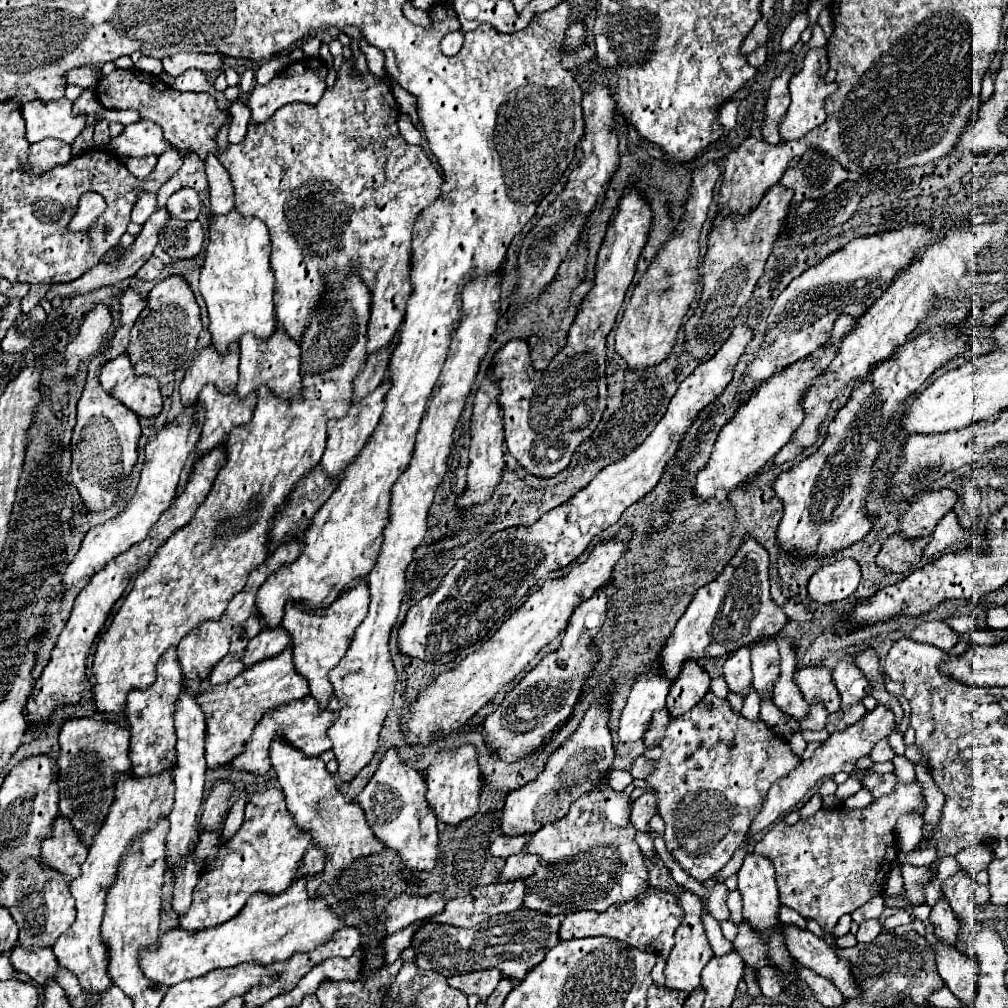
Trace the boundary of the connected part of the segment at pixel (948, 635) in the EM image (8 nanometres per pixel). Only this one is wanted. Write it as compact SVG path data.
M932 620L932 622L922 622L918 624L910 638L918 640L918 642L924 642L924 644L932 644L932 646L938 646L946 652L952 650L952 646L958 642L958 634L948 628L944 622L938 622L938 620Z

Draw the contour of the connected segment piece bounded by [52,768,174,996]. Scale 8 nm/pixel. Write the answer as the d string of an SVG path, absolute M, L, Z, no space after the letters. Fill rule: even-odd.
M164 770L162 774L136 778L132 772L124 772L114 786L114 802L110 806L110 812L106 814L100 832L94 836L94 842L90 846L88 858L82 864L80 876L70 882L70 894L76 900L76 922L64 932L56 944L52 946L54 956L58 960L58 966L70 970L86 994L90 996L102 996L112 988L112 980L108 976L108 962L110 952L104 940L100 938L100 922L104 914L104 898L110 892L110 888L116 882L118 866L122 862L122 854L128 850L132 840L150 830L160 820L168 818L170 808L174 804L174 782L172 782L174 770Z

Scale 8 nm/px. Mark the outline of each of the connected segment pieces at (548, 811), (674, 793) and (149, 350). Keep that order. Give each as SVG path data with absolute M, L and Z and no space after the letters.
M610 696L592 700L576 732L554 754L550 754L538 778L508 794L502 816L502 834L518 836L526 832L536 832L542 826L546 826L546 822L556 822L558 818L564 818L572 802L576 802L580 796L588 794L598 786L598 782L608 774L616 758L608 720Z
M706 692L706 696L682 716L670 718L658 746L662 748L662 758L654 762L654 770L646 776L646 786L650 786L658 798L656 810L666 824L666 850L686 874L704 882L726 866L750 830L770 786L790 774L800 764L800 758L792 754L788 742L778 738L764 720L744 718L732 710L728 700L718 698L714 692Z
M168 276L166 280L158 282L148 294L146 302L146 308L140 312L132 328L126 356L130 358L138 376L150 376L158 380L164 374L174 374L180 366L196 356L196 342L202 330L200 308L188 282L182 276Z

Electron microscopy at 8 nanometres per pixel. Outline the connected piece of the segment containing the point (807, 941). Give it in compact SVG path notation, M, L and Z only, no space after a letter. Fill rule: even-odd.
M782 924L780 930L788 952L798 962L834 982L844 998L858 996L858 988L850 976L850 966L846 966L846 962L834 954L834 948L830 948L822 938L794 924Z

